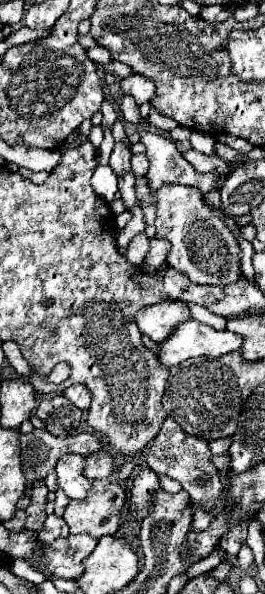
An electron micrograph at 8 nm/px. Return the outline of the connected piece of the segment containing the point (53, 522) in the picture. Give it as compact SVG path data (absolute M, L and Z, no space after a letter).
M51 514L45 520L43 530L37 534L37 540L41 540L41 542L47 544L47 542L53 542L53 540L65 538L65 536L69 536L69 528L67 528L65 520L59 518L59 516L55 516L55 514Z

